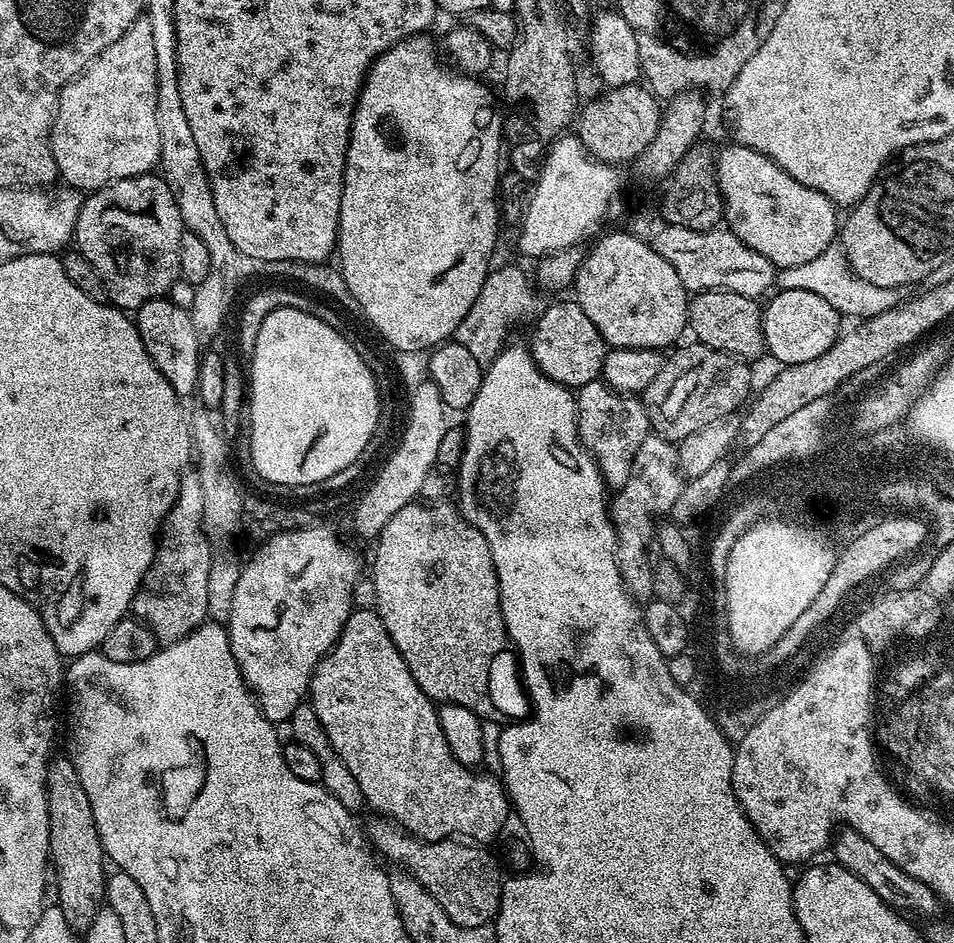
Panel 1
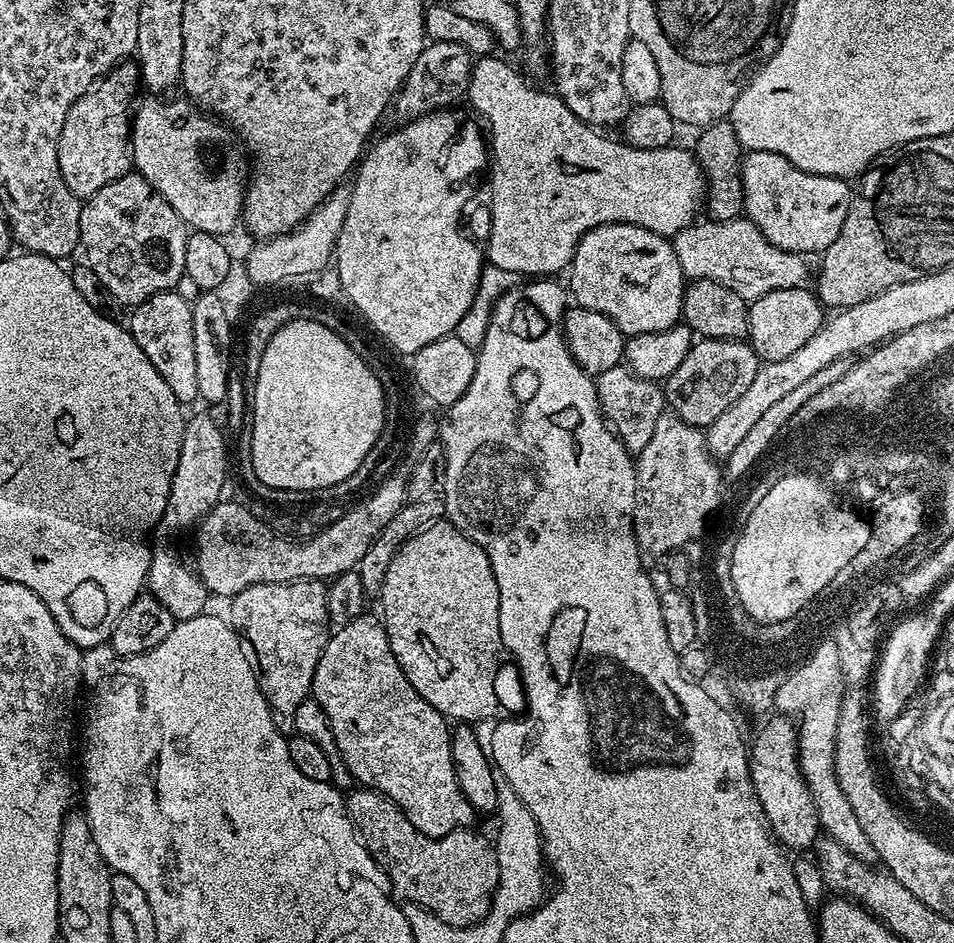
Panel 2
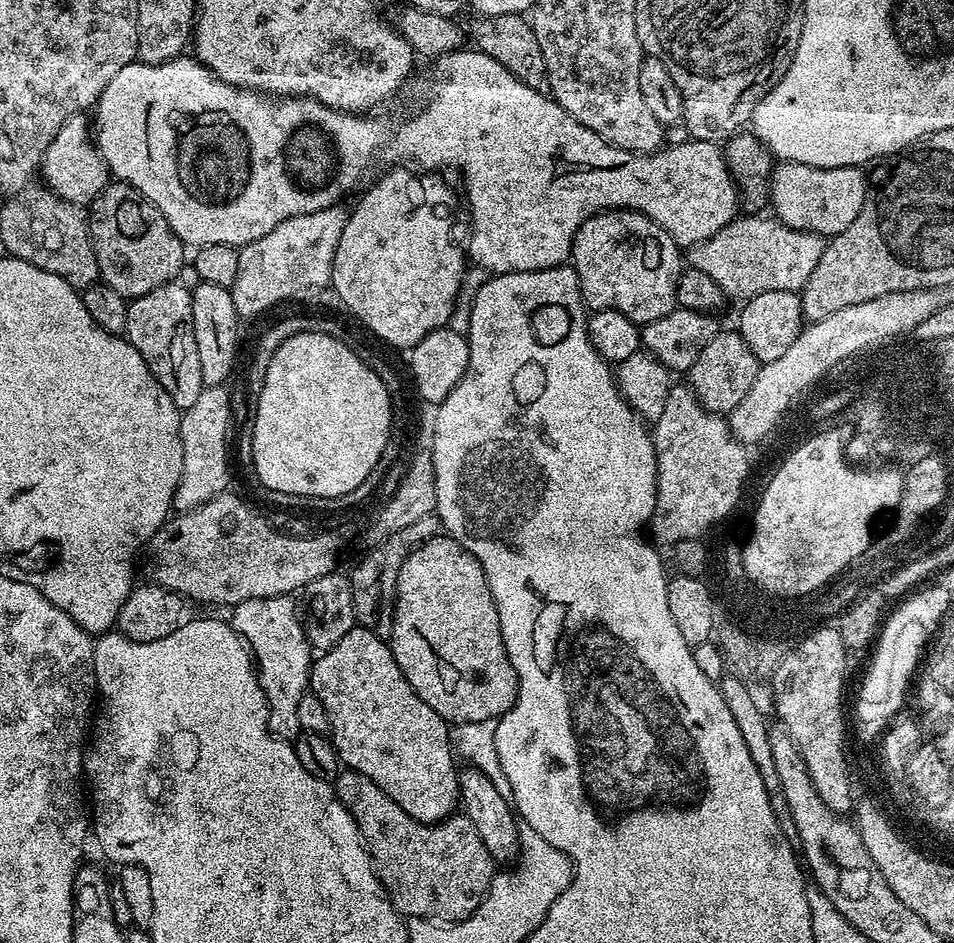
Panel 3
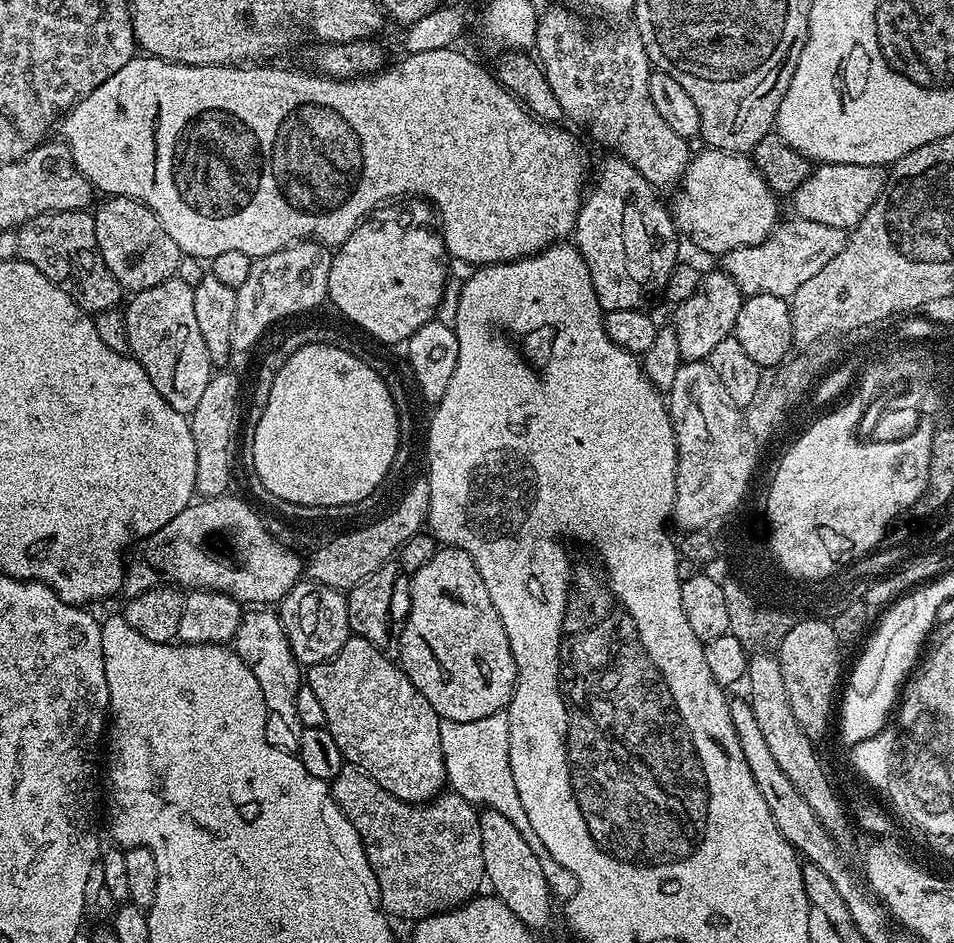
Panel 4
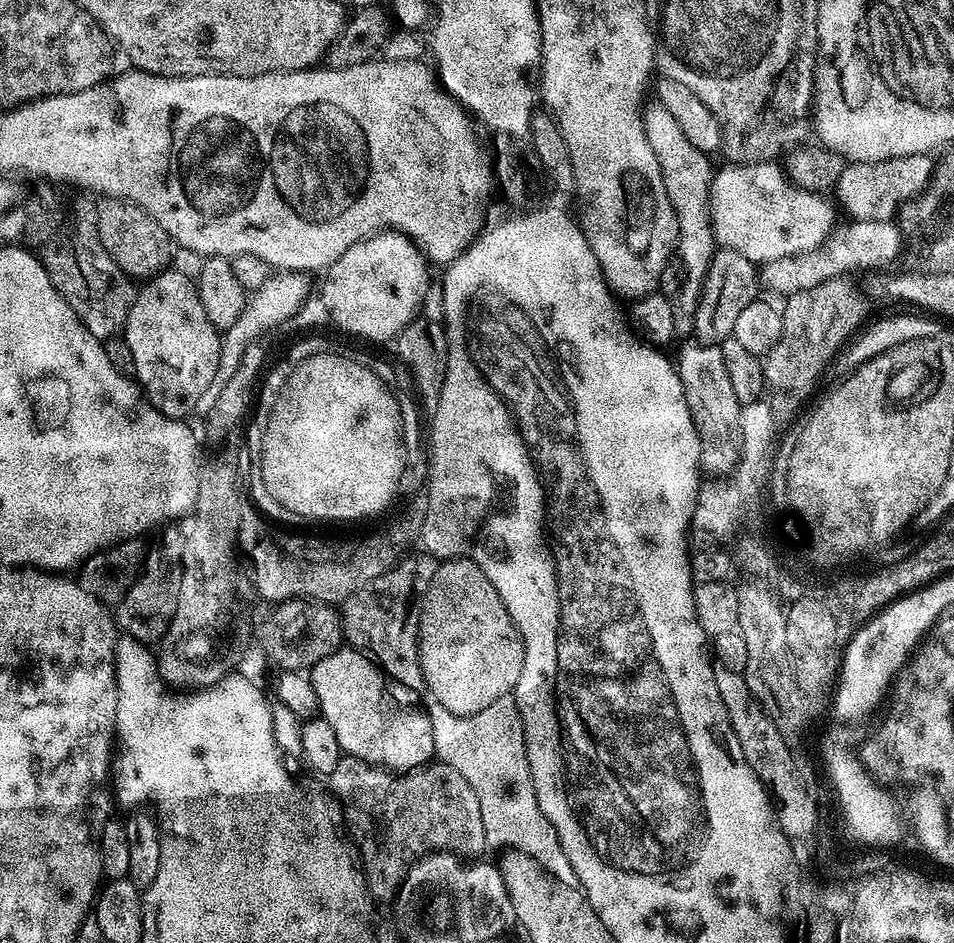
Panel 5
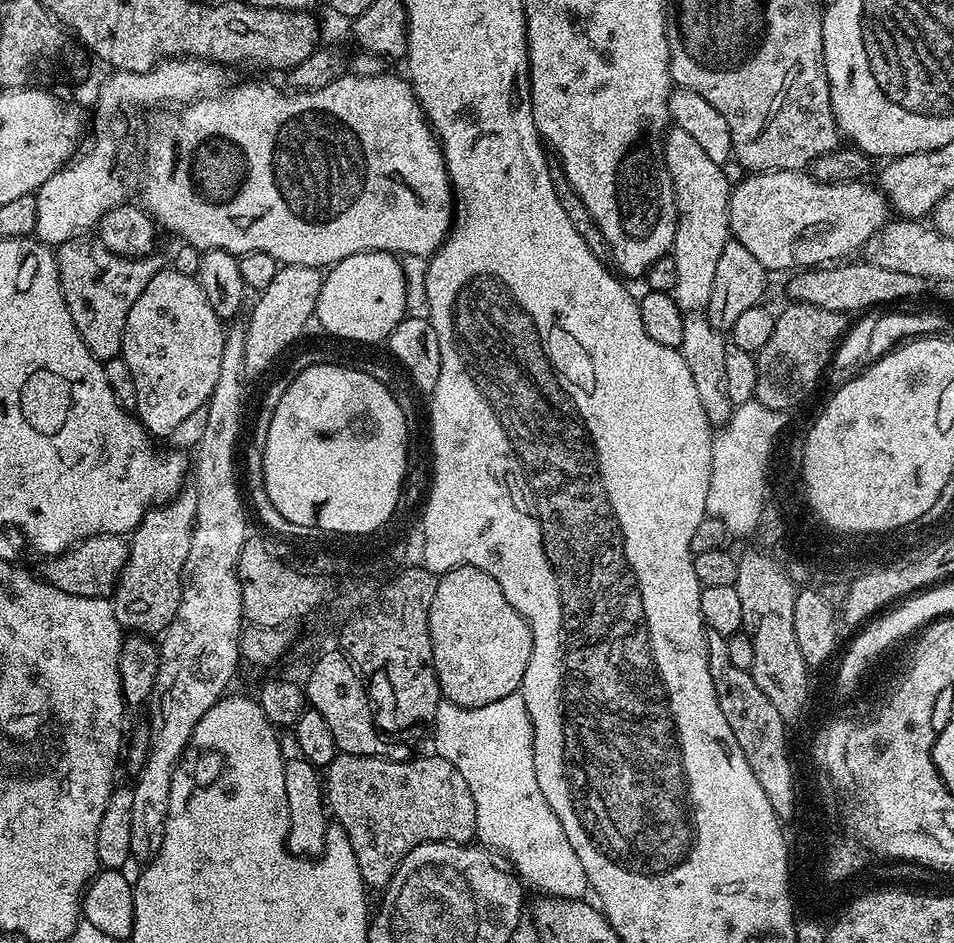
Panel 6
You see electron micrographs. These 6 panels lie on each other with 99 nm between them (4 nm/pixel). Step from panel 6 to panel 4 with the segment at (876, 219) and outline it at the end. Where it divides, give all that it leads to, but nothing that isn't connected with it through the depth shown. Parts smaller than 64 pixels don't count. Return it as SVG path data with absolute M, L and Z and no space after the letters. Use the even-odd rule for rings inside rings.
M705 147L704 152L700 152L691 157L688 162L688 169L684 172L684 177L680 179L678 187L675 189L674 195L676 197L673 200L670 200L670 211L672 214L673 221L681 233L684 232L701 248L704 252L713 252L716 255L716 258L723 257L724 253L729 252L730 250L738 250L742 246L754 246L758 242L762 242L767 236L772 235L773 228L777 227L778 219L776 220L776 215L779 214L780 208L776 203L778 203L778 197L776 193L771 192L768 189L768 184L762 178L762 174L756 169L756 165L752 163L751 159L747 155L737 154L734 152L723 152L717 148Z

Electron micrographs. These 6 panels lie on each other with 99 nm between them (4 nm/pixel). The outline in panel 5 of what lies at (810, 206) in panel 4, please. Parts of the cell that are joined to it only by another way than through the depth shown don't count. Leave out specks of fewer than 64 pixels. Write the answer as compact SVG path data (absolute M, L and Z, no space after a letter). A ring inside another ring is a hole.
M914 154L913 156L899 156L889 160L879 160L878 162L852 162L842 170L842 176L838 178L834 189L835 203L845 208L847 214L853 220L892 220L897 215L901 204L906 200L918 196L928 184L929 177L932 176L934 160L928 154Z

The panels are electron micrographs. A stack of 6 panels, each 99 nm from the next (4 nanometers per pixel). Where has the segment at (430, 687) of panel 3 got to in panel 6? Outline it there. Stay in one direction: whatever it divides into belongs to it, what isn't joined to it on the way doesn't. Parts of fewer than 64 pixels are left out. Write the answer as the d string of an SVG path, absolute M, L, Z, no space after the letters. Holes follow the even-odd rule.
M469 564L443 573L436 582L428 621L432 661L443 699L477 708L519 689L530 662L532 631L522 614L506 602L502 586L490 574Z

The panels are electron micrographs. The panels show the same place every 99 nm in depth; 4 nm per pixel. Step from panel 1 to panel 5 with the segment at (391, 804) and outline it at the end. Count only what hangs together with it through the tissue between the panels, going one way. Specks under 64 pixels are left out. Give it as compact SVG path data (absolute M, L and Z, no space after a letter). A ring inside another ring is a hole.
M341 646L329 657L323 658L314 665L310 669L310 675L314 694L318 694L320 716L326 722L330 722L330 727L334 729L334 734L338 738L338 746L343 755L353 756L392 774L405 774L425 767L435 757L434 730L430 726L427 711L423 707L420 709L415 708L412 704L403 704L392 693L393 685L372 657L357 652L351 646Z

